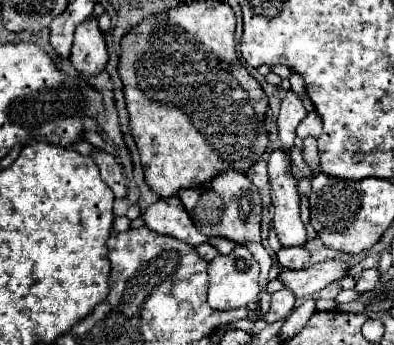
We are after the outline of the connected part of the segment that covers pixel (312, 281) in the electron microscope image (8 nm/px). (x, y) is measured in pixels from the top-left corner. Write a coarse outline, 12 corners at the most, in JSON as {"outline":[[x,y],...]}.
{"outline":[[321,261],[309,269],[283,269],[279,281],[295,299],[339,279],[341,261]]}

